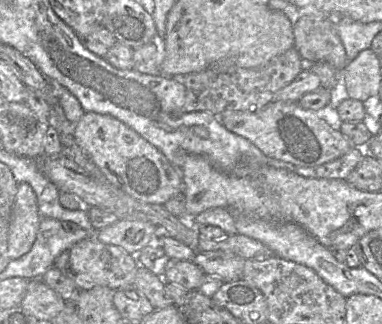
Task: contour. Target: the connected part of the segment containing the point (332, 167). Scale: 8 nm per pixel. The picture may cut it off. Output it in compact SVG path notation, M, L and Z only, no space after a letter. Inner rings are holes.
M356 146L343 156L315 167L295 166L295 172L308 178L328 178L346 180L349 174L356 168L365 155L365 150Z

